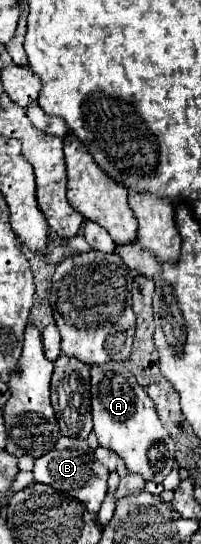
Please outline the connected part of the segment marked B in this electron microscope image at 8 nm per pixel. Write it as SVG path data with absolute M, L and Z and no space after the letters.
M60 437L56 441L56 445L52 447L52 451L48 451L46 455L42 455L34 461L32 473L34 473L34 481L50 485L68 495L74 495L78 501L86 503L92 513L100 511L100 505L102 505L102 501L106 497L106 489L108 489L108 483L106 483L108 471L106 471L106 467L102 467L102 463L98 463L98 459L94 459L94 451L88 447L88 443L84 439Z

